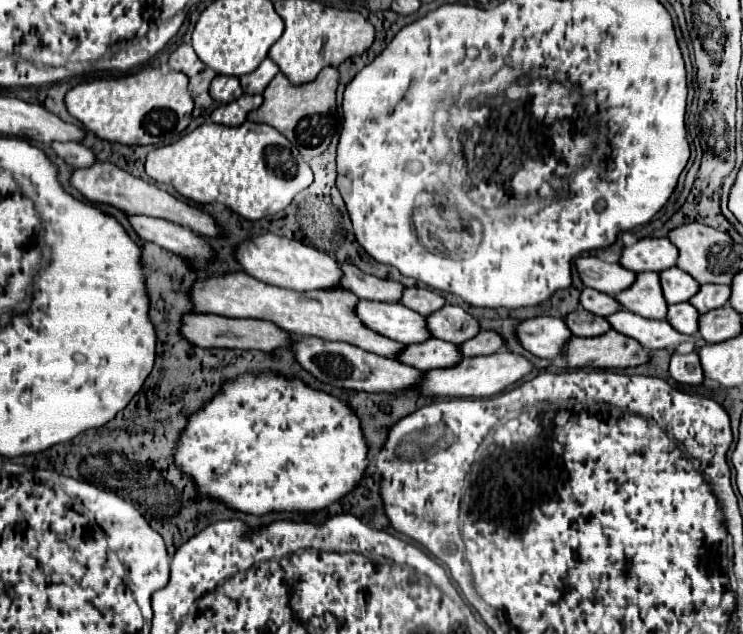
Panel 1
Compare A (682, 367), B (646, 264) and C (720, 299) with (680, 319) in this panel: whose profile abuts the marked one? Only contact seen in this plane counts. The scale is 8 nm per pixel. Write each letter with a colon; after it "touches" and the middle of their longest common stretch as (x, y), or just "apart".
A: apart
B: apart
C: touches (694, 307)

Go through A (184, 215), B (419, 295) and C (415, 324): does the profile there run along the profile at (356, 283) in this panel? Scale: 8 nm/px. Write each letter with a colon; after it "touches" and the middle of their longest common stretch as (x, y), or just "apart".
A: apart
B: touches (401, 294)
C: touches (378, 301)

